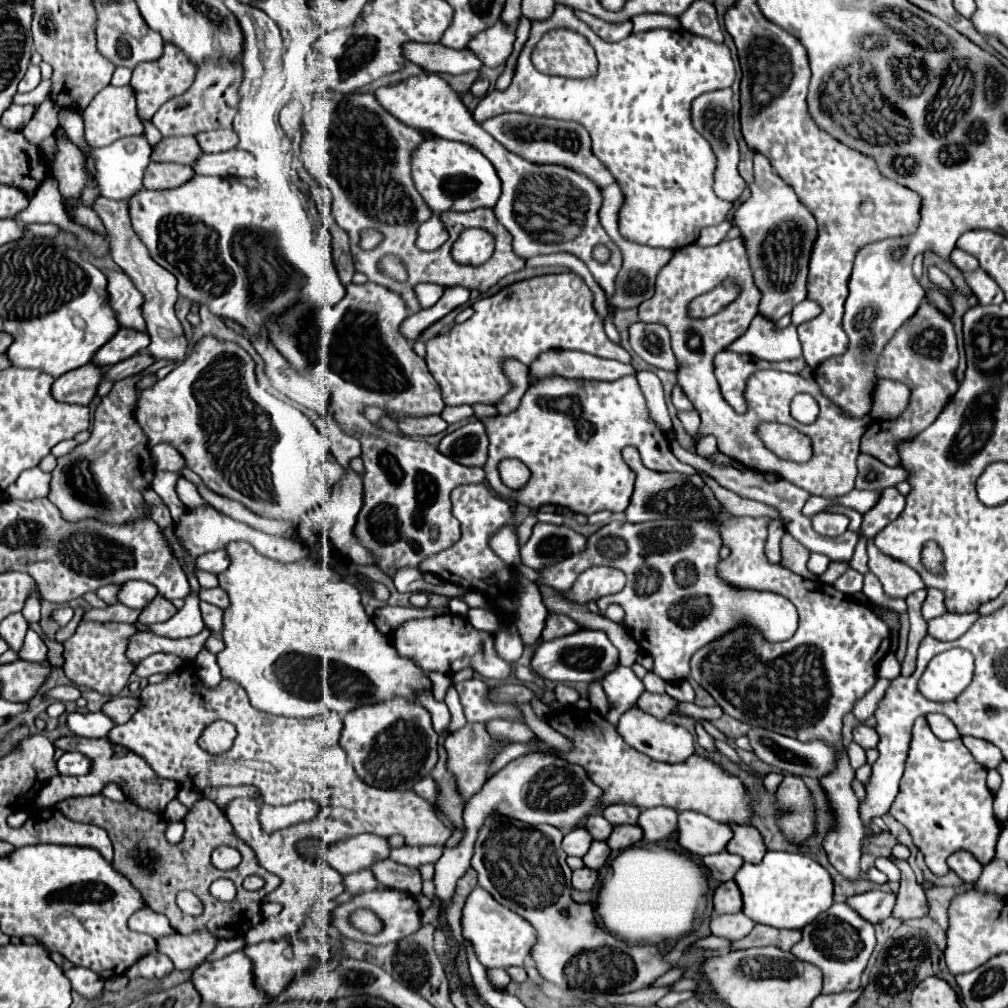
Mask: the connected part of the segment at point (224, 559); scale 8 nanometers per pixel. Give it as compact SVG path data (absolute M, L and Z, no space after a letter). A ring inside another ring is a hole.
M223 549L213 551L213 553L205 553L205 555L195 559L195 567L199 571L209 571L209 573L217 575L217 573L221 573L221 571L225 571L229 567L229 557L227 557L227 553Z

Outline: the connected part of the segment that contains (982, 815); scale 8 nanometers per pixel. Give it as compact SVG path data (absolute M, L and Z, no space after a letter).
M919 717L915 721L911 749L909 749L909 757L905 763L905 773L901 777L899 793L897 793L889 813L911 831L913 843L925 855L925 863L935 875L947 873L947 869L949 869L947 857L957 849L971 851L983 865L987 865L993 859L995 843L997 843L1001 829L993 815L993 793L985 785L985 777L987 777L987 769L973 759L973 755L969 753L969 749L965 747L961 739L941 741L931 733L931 727L925 717Z

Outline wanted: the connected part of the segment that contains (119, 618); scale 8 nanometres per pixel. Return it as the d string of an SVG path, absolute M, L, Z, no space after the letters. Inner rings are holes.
M121 603L109 605L107 609L89 609L83 615L84 621L135 623L139 617L139 609L129 609Z

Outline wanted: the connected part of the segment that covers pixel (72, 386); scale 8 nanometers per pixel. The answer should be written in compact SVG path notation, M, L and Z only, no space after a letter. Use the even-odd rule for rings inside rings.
M87 363L79 369L73 369L53 383L53 397L61 403L75 403L75 405L89 405L89 401L95 397L97 385L103 379L101 367Z

